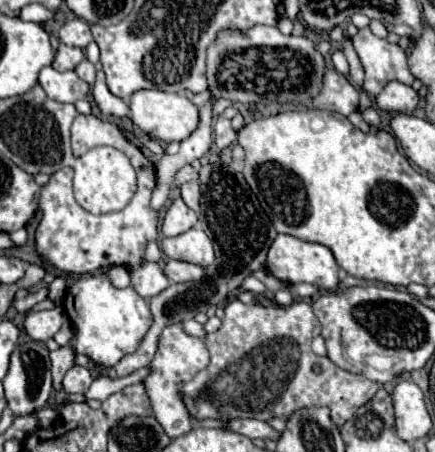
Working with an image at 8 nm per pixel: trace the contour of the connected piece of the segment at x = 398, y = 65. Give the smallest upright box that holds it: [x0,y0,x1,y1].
[353,27,415,95]

